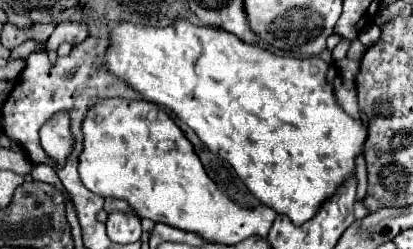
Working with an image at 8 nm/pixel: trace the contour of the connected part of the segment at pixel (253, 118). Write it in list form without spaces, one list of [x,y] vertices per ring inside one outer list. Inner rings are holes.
[[[178,19],[176,23],[168,25],[168,27],[144,27],[140,23],[132,23],[132,21],[120,21],[112,27],[110,37],[108,37],[108,49],[104,51],[104,63],[106,63],[106,71],[112,73],[114,77],[126,81],[136,93],[140,93],[142,99],[156,103],[160,107],[168,107],[170,111],[174,111],[190,129],[194,129],[194,133],[202,139],[202,143],[218,153],[222,159],[226,159],[236,175],[244,181],[244,185],[250,189],[250,193],[254,197],[258,197],[264,205],[272,207],[278,213],[284,213],[292,219],[292,223],[304,223],[308,221],[320,207],[320,203],[332,195],[336,191],[336,185],[340,185],[350,173],[354,173],[354,157],[362,151],[362,143],[366,139],[366,129],[362,127],[360,121],[354,121],[350,115],[344,113],[344,109],[336,103],[334,99],[334,87],[332,81],[338,75],[336,67],[330,63],[324,63],[320,57],[306,57],[306,59],[298,59],[298,57],[290,57],[290,55],[274,55],[262,47],[256,45],[246,45],[242,39],[238,39],[236,35],[232,35],[226,29],[220,27],[198,27],[192,25],[184,19]]]

